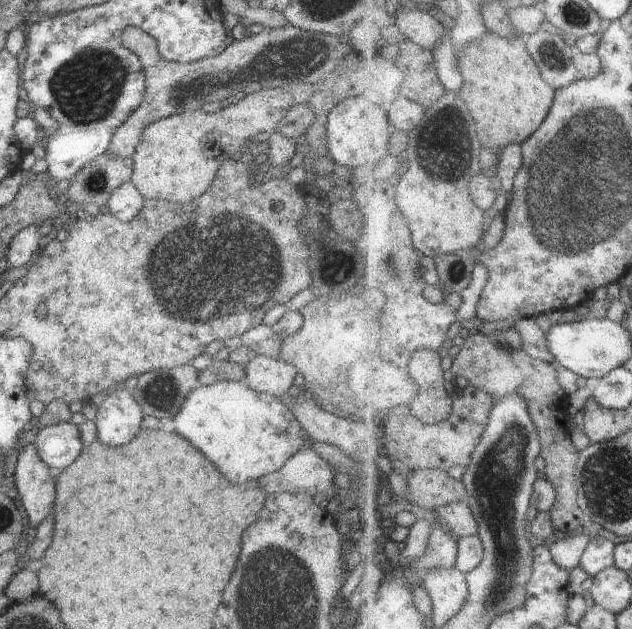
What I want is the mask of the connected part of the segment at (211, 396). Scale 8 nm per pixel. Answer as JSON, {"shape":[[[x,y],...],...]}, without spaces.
{"shape":[[[242,378],[222,381],[210,386],[200,386],[190,391],[182,411],[174,417],[174,429],[186,437],[204,457],[226,477],[230,483],[246,481],[246,477],[262,477],[262,473],[274,473],[286,465],[286,461],[304,447],[301,428],[288,407],[287,400],[279,400],[250,389]]]}

